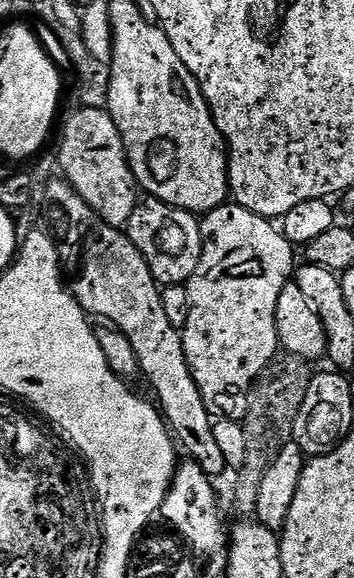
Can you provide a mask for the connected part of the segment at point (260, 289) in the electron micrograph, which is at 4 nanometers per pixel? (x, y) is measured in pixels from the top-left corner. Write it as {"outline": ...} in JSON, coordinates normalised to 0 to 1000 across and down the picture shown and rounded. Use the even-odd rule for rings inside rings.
{"outline":[[[636,351],[616,360],[573,370],[565,382],[565,405],[576,415],[576,433],[565,443],[559,462],[548,476],[525,488],[531,509],[537,510],[537,545],[525,552],[514,581],[520,585],[520,612],[525,628],[548,649],[548,663],[559,663],[559,676],[571,683],[571,697],[582,697],[582,711],[602,721],[624,728],[686,730],[695,711],[701,709],[701,682],[712,678],[712,666],[734,654],[743,638],[768,626],[768,619],[782,616],[785,592],[780,588],[780,533],[785,531],[785,510],[797,510],[797,497],[819,491],[819,481],[831,472],[831,453],[825,455],[825,438],[831,426],[811,417],[799,401],[780,396],[766,381],[754,375],[718,372],[718,365],[695,365],[695,358],[664,351]]]}

